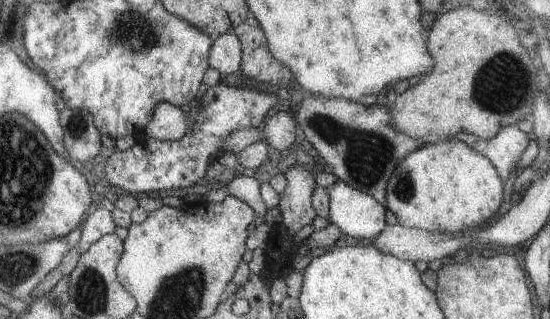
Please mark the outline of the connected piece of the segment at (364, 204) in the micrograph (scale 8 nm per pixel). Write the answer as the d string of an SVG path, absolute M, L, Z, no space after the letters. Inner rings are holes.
M337 180L325 188L328 198L328 221L335 224L341 233L358 239L374 239L386 227L384 214L386 209L373 197L355 190L343 181Z

